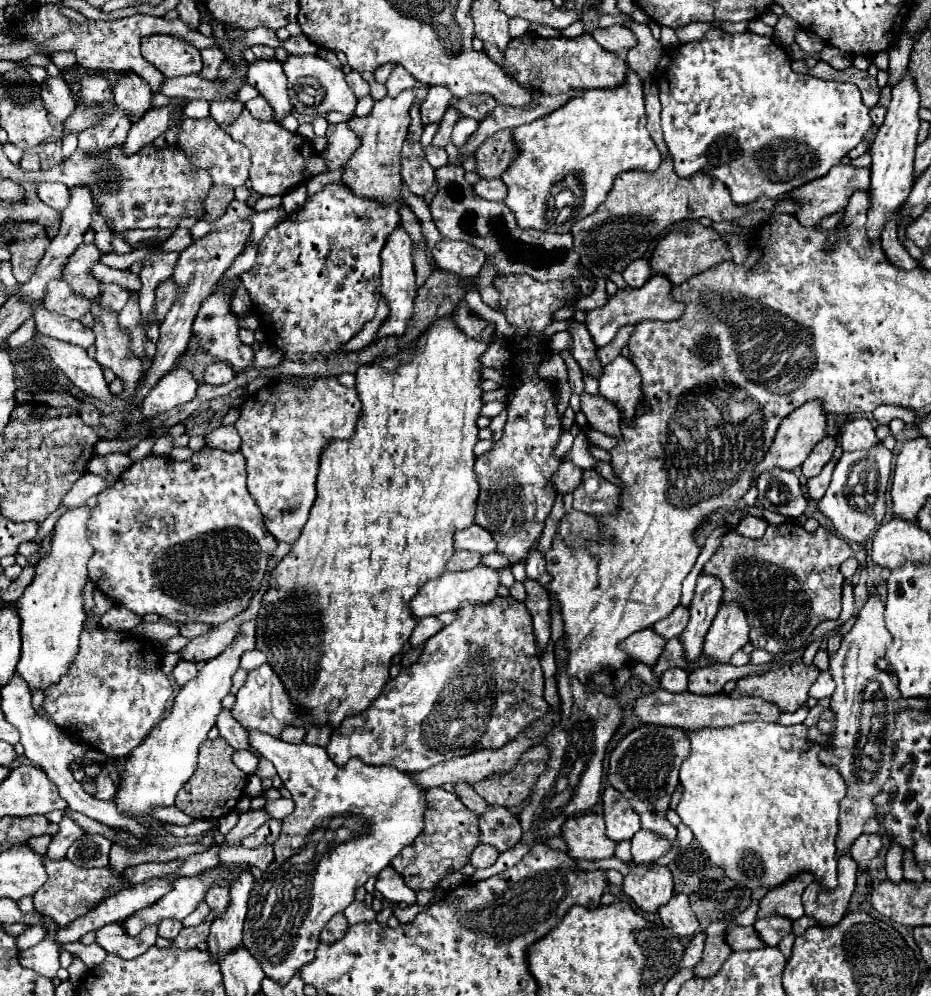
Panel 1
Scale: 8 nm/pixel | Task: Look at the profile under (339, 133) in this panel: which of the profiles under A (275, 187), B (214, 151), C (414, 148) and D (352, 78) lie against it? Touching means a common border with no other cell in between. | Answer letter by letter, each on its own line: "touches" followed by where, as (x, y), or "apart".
A: touches (326, 160)
B: apart
C: apart
D: apart

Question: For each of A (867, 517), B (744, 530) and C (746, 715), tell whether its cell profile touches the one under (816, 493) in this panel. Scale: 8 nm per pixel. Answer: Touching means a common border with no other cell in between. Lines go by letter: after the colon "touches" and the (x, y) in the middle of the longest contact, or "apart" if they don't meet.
A: touches (830, 479)
B: apart
C: apart

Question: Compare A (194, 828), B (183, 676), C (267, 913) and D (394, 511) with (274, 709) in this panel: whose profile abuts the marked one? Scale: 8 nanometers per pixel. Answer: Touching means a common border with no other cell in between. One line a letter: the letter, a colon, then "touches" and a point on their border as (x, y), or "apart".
A: apart
B: apart
C: touches (264, 733)
D: touches (283, 684)

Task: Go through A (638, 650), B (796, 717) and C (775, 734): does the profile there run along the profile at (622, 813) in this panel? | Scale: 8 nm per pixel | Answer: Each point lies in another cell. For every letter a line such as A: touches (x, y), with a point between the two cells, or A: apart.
A: apart
B: apart
C: apart

